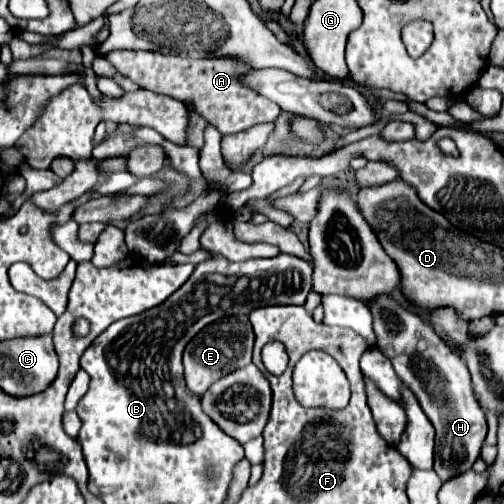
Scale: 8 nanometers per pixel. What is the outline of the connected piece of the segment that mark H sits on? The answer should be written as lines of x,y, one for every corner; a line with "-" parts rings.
392,295
370,299
368,309
374,319
374,333
380,351
392,361
400,379
416,395
422,411
436,429
434,471
442,481
472,469
486,437
486,417
472,391
466,363
436,335
436,331
416,313
402,307

